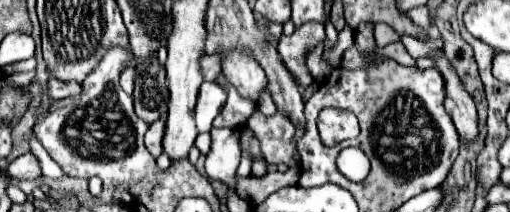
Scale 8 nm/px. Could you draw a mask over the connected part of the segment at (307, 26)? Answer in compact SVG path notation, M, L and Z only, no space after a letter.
M304 22L292 34L288 36L282 34L278 40L278 52L286 68L296 76L296 80L304 88L314 82L304 64L304 56L308 54L310 48L314 48L322 40L326 40L326 34L324 34L324 24L320 22Z

